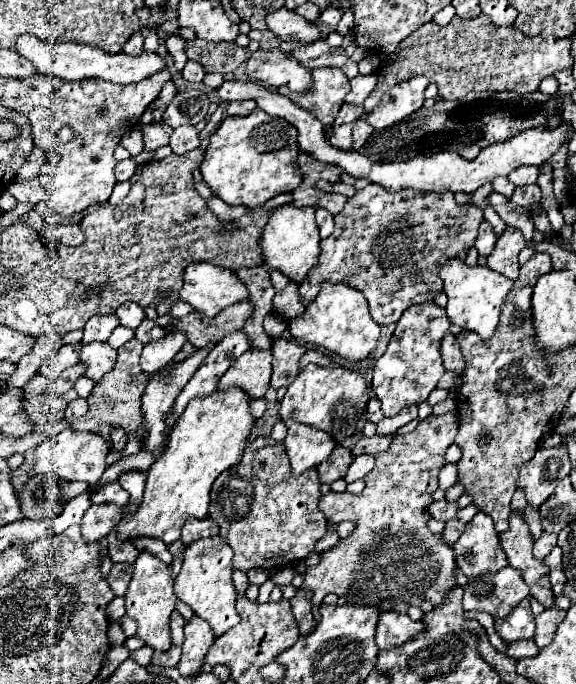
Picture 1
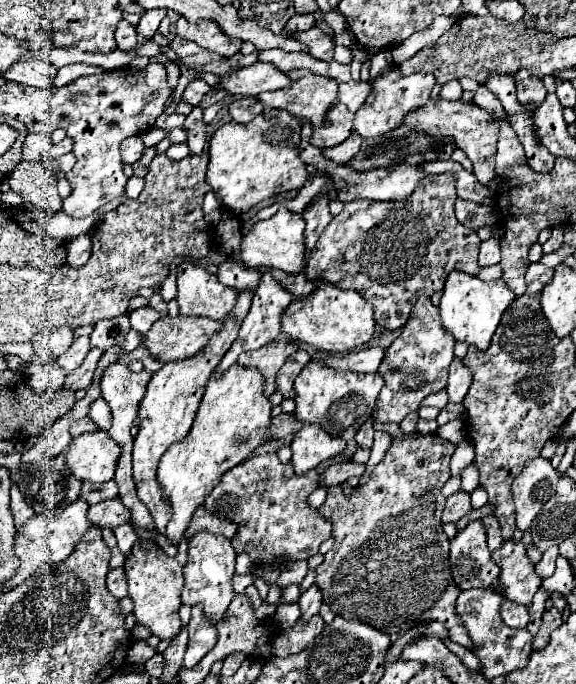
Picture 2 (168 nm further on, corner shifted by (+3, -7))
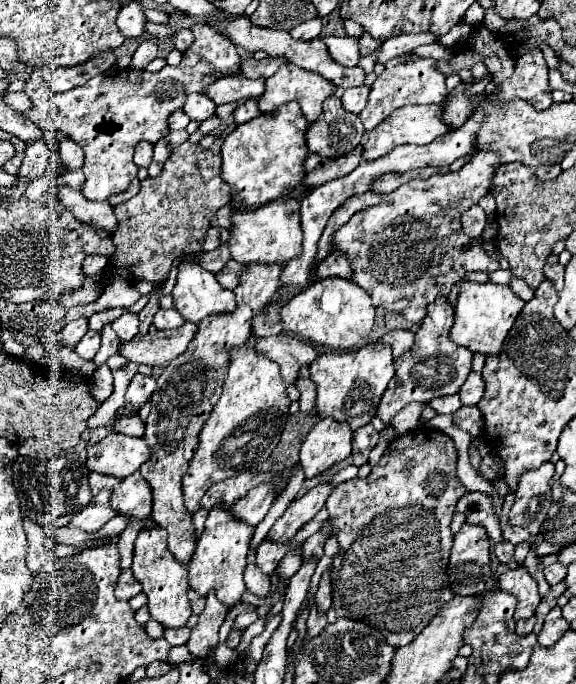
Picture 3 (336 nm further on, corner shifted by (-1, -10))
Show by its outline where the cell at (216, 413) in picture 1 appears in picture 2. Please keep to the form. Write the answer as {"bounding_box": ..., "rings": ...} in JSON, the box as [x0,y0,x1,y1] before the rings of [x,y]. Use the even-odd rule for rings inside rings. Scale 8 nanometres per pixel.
{"bounding_box":[157,365,273,545],"rings":[[[231,365],[221,377],[211,377],[189,435],[171,445],[169,453],[161,457],[157,477],[173,507],[173,517],[167,523],[167,539],[173,545],[179,545],[189,525],[189,517],[203,505],[207,493],[221,481],[223,473],[249,459],[261,445],[273,409],[269,397],[263,395],[263,387],[263,375],[257,369],[243,365]]]}

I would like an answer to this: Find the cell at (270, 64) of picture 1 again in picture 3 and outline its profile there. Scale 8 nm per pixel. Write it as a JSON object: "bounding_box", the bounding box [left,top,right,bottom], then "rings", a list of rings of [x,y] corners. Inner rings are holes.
{"bounding_box":[205,76,265,104],"rings":[[[225,76],[221,80],[215,80],[215,84],[209,84],[205,88],[205,94],[213,98],[215,104],[227,104],[235,100],[245,98],[259,98],[265,92],[265,78],[245,78],[245,76]]]}

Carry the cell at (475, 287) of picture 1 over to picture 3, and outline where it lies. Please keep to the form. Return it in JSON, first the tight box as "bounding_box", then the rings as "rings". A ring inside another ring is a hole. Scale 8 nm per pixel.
{"bounding_box":[449,282,525,354],"rings":[[[465,282],[457,294],[455,304],[455,320],[449,330],[449,338],[457,346],[465,346],[471,352],[481,354],[497,354],[501,350],[501,344],[511,330],[517,314],[521,312],[525,300],[513,294],[513,290],[505,284],[493,284],[493,282]]]}

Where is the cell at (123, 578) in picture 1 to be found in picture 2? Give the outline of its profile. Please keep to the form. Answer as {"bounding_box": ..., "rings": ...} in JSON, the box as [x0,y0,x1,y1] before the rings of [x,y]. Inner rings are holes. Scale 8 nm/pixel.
{"bounding_box":[107,567,129,599],"rings":[[[117,567],[117,569],[109,571],[109,575],[107,575],[107,589],[117,599],[123,599],[123,597],[129,595],[129,591],[127,591],[127,577],[125,577],[125,569],[123,567]]]}

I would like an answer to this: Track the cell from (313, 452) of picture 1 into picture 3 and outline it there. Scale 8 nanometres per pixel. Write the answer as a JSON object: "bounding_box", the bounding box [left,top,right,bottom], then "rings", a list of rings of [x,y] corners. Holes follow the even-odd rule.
{"bounding_box":[301,420,351,478],"rings":[[[321,420],[313,426],[301,444],[301,466],[307,478],[313,478],[329,466],[345,460],[351,454],[349,426],[335,420]]]}

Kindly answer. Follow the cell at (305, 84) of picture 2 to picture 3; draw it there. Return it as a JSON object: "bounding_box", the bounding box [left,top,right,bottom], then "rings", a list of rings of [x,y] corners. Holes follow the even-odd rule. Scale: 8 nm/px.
{"bounding_box":[257,62,337,124],"rings":[[[287,62],[287,64],[283,64],[271,78],[267,78],[265,96],[261,96],[257,102],[259,102],[259,110],[261,110],[261,112],[275,112],[279,106],[283,106],[283,104],[291,102],[293,98],[297,98],[297,102],[301,104],[303,116],[307,118],[309,124],[313,124],[313,122],[317,122],[317,120],[321,118],[321,114],[323,114],[323,112],[321,112],[323,102],[325,102],[329,96],[333,96],[333,94],[337,94],[337,86],[335,86],[335,84],[331,84],[331,82],[325,80],[325,78],[321,78],[319,74],[313,74],[313,72],[309,72],[309,70],[303,70],[303,68],[299,68],[299,66],[291,64],[291,62]]]}

